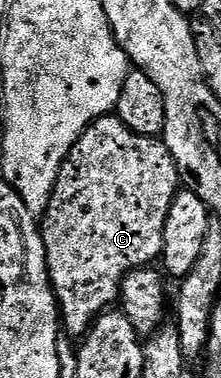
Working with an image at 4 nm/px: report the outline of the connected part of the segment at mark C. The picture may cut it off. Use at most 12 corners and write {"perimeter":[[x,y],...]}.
{"perimeter":[[115,114],[60,167],[42,216],[67,334],[161,258],[180,175]]}

